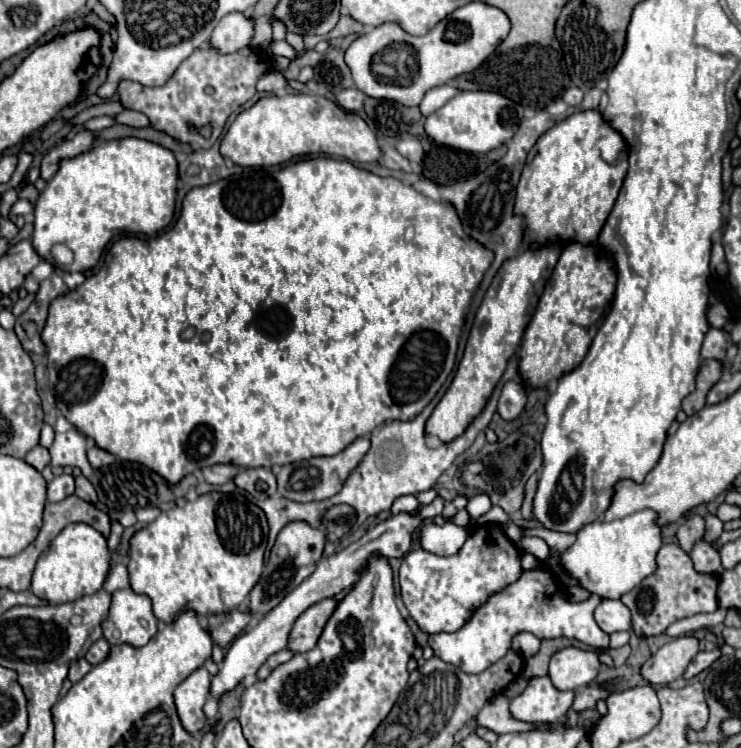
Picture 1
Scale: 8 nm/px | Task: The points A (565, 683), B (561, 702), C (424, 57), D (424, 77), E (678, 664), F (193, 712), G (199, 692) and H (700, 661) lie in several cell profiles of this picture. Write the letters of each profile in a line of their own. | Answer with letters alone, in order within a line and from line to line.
A
B
C D
E
F G
H

